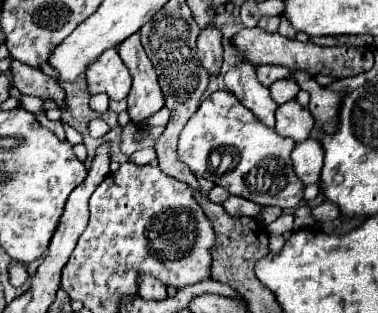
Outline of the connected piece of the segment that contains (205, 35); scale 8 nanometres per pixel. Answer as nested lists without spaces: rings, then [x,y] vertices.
[[[208,26],[198,36],[198,58],[202,60],[202,66],[214,74],[222,66],[222,32],[218,26]]]

